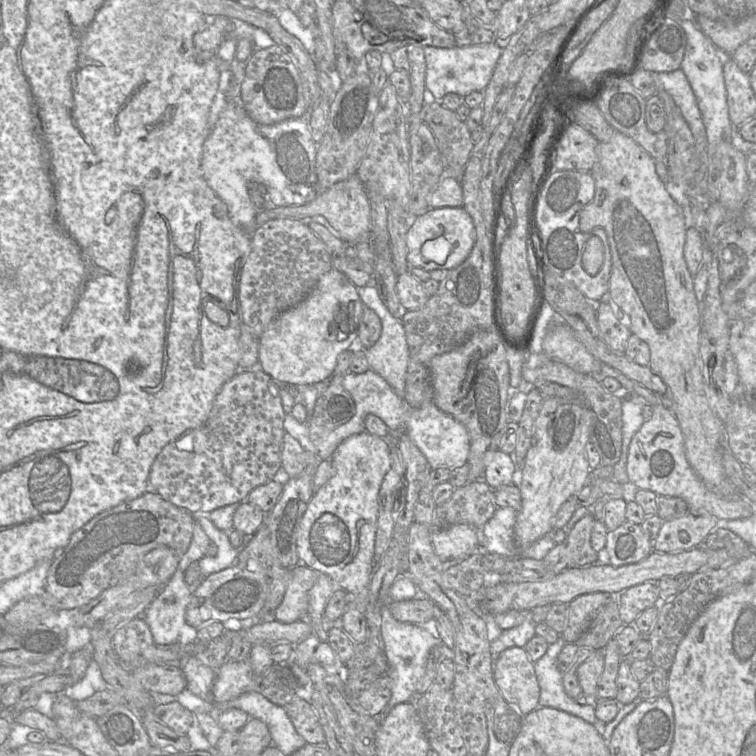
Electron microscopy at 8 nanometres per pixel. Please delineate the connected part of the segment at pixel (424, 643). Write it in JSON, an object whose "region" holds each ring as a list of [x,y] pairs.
{"region":[[[387,605],[382,607],[381,615],[384,657],[388,664],[388,671],[384,676],[388,677],[391,682],[391,698],[387,708],[392,708],[397,704],[414,701],[417,698],[416,685],[425,673],[429,653],[441,641],[425,626],[396,620]]]}

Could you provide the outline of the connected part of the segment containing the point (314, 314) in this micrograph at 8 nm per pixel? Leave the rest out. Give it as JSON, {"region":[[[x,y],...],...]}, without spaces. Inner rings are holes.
{"region":[[[332,268],[299,304],[280,313],[261,334],[258,355],[263,371],[297,387],[329,380],[338,356],[357,344],[363,307],[356,286]]]}

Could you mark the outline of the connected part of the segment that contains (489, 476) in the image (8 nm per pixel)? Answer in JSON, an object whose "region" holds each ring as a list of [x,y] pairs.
{"region":[[[492,450],[484,456],[484,481],[493,490],[513,484],[517,465],[512,455]]]}

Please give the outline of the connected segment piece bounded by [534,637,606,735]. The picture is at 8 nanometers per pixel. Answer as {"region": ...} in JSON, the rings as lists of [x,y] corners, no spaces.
{"region":[[[563,638],[549,644],[546,653],[536,662],[534,669],[540,688],[538,705],[556,708],[584,719],[603,735],[606,724],[595,715],[594,705],[580,705],[569,697],[563,687],[562,673],[557,667],[557,658],[566,644]]]}

